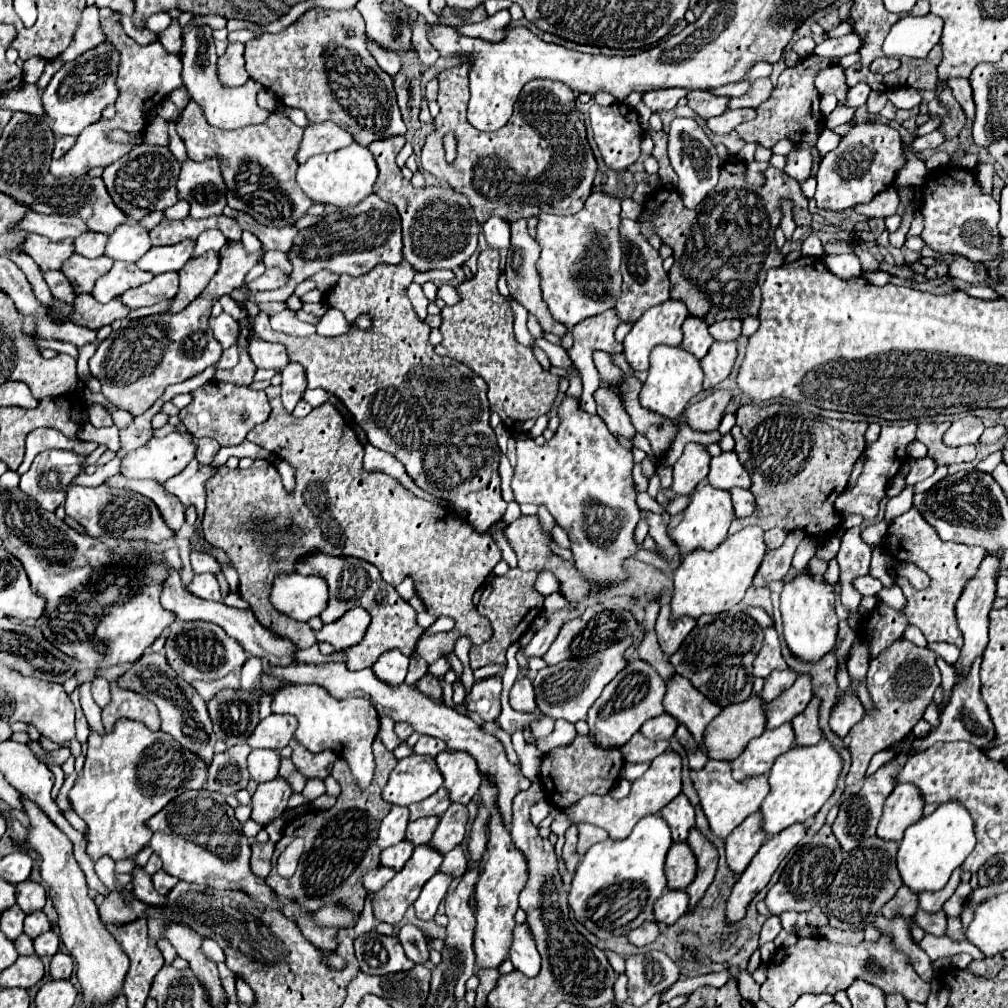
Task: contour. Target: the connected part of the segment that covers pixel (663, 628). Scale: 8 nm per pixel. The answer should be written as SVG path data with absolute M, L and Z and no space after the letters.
M664 604L664 606L660 608L658 620L656 620L656 634L658 634L658 642L660 642L662 652L664 652L666 656L674 654L694 626L696 626L696 620L692 620L692 618L680 618L680 620L672 626L672 624L670 624L670 606Z

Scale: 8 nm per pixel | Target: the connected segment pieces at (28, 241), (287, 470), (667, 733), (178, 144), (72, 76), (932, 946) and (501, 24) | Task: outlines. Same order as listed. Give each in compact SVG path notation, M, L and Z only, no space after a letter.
M28 234L20 244L20 250L28 254L42 272L60 270L62 262L72 256L72 244L66 240L52 242L40 234Z
M280 460L280 462L276 464L276 470L278 470L280 476L282 476L282 484L284 484L286 492L292 492L292 490L294 490L294 468L292 468L290 464L286 464L284 460Z
M660 714L660 716L644 722L640 732L650 740L670 740L672 734L676 732L676 728L678 728L676 718L672 718L670 714Z
M170 122L170 152L180 160L180 162L184 162L186 160L186 152L182 152L182 148L184 148L184 142L174 134L176 130L174 130L174 124L176 122Z
M100 44L94 50L84 52L80 58L64 64L42 92L42 108L48 118L54 120L52 132L56 136L78 136L86 126L100 120L102 110L114 104L118 98L116 88L116 64L118 52L110 44Z
M926 934L924 940L920 942L920 946L926 950L926 954L930 956L932 962L936 962L940 958L952 958L952 956L956 956L960 952L968 952L974 960L982 960L984 958L984 954L976 946L972 946L970 942L958 942L958 940L952 940L948 936L936 938L936 936Z
M502 10L500 14L494 14L486 18L484 22L474 24L462 24L456 26L456 30L464 36L480 38L486 42L502 42L506 38L506 30L510 24L510 12Z

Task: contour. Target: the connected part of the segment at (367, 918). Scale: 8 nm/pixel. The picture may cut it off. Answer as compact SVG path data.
M368 892L364 902L362 918L360 918L360 920L356 922L356 926L354 926L354 938L358 938L358 936L362 936L362 934L368 934L368 932L372 932L372 930L374 930L374 926L376 926L376 920L374 920L372 912L372 896L373 893Z

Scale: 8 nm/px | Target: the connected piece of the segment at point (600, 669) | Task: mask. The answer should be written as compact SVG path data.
M630 636L622 638L620 642L614 642L612 646L608 646L606 650L600 650L596 654L590 654L586 658L580 660L564 660L560 664L554 666L546 666L542 668L536 678L534 678L534 692L536 692L536 706L542 714L550 716L552 720L568 720L572 724L576 724L578 720L586 720L586 714L590 710L590 706L596 702L596 698L602 694L604 686L616 678L616 674L620 670L624 670L626 666L626 648L632 644L634 640Z

